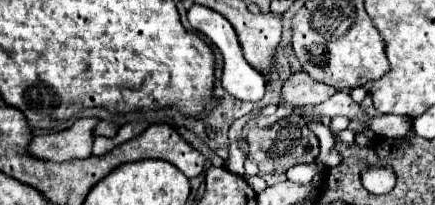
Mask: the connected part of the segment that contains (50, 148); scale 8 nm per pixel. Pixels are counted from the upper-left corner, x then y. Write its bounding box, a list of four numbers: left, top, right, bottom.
[28,118,100,162]

